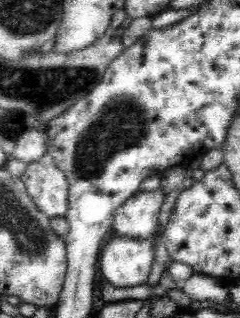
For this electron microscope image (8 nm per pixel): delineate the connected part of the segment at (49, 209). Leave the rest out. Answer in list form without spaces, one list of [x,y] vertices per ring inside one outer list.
[[[44,154],[38,161],[30,162],[21,175],[21,180],[25,183],[28,195],[37,205],[38,210],[48,218],[65,218],[68,211],[69,185],[64,172],[52,160],[51,155]]]

